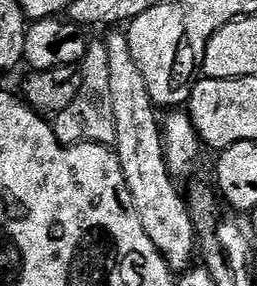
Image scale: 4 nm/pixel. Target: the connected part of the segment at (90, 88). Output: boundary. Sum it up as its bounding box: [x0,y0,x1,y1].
[52,41,116,147]

